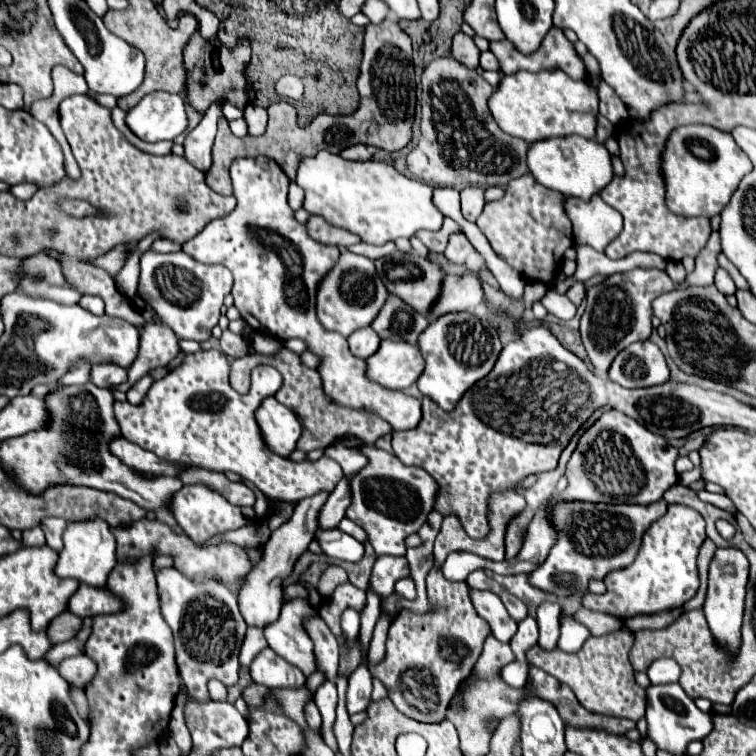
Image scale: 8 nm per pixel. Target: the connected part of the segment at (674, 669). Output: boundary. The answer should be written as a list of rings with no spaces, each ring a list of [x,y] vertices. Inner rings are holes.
[[[660,658],[648,668],[646,674],[652,684],[672,684],[680,678],[680,666],[670,658]]]

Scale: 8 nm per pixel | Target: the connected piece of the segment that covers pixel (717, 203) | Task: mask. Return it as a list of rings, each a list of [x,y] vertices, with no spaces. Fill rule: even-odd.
[[[690,124],[670,132],[662,152],[662,178],[666,182],[666,206],[680,216],[712,218],[722,212],[730,196],[738,188],[744,174],[752,170],[750,158],[738,150],[738,144],[728,132],[712,126]]]

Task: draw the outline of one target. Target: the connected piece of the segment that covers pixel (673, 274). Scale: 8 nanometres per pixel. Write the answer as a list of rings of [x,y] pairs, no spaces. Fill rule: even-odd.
[[[668,262],[666,272],[670,274],[670,278],[672,278],[676,284],[682,284],[682,282],[686,280],[686,270],[684,270],[682,262]]]

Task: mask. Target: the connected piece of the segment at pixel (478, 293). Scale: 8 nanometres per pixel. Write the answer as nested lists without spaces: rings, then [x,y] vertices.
[[[476,274],[464,276],[448,276],[442,280],[442,298],[434,302],[434,310],[430,310],[428,318],[436,320],[448,312],[472,312],[478,304],[482,304],[482,286]]]

